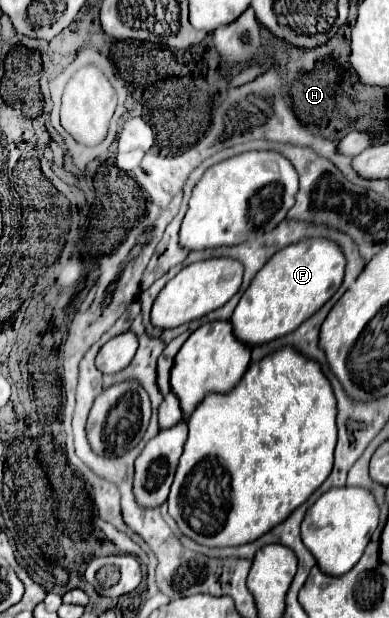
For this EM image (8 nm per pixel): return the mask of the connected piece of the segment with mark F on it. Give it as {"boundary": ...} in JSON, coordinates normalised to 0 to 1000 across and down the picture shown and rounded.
{"boundary":[[[779,385],[774,392],[707,408],[625,472],[594,511],[599,537],[640,560],[753,537],[866,472],[882,456],[882,437],[887,411],[871,395],[841,385]]]}

